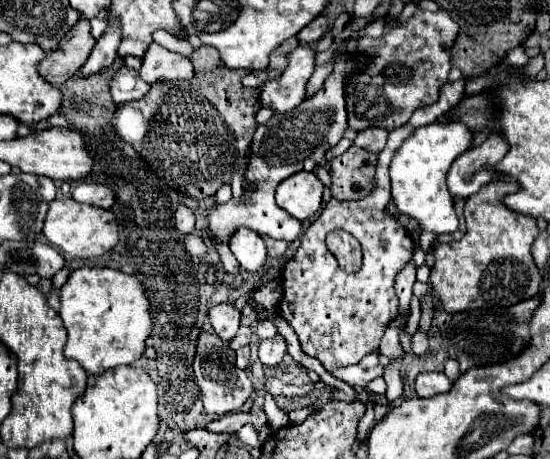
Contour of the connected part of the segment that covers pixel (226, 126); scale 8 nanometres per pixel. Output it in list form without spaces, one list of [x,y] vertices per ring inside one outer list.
[[[199,47],[193,53],[191,61],[195,65],[195,77],[191,81],[159,81],[151,87],[145,99],[117,105],[113,127],[119,137],[133,145],[135,151],[169,187],[183,191],[191,199],[203,201],[207,197],[213,197],[221,185],[229,183],[233,173],[239,171],[239,175],[243,177],[243,173],[247,171],[247,151],[257,129],[255,115],[261,109],[261,101],[257,107],[257,89],[241,85],[241,79],[249,71],[225,67],[219,59],[219,51],[215,51],[213,47]]]

